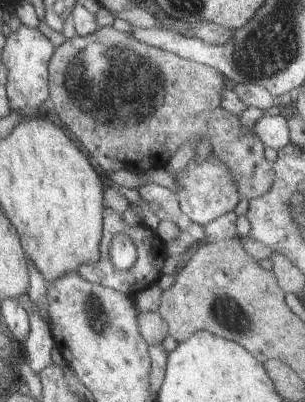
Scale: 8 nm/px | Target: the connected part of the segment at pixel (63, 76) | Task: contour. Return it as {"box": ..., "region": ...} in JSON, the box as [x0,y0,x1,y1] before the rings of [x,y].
{"box":[48,26,274,201],"region":[[[112,26],[99,28],[93,34],[88,37],[79,37],[67,40],[61,46],[54,50],[53,56],[48,62],[48,91],[49,100],[53,102],[53,112],[57,114],[63,130],[69,132],[71,136],[77,138],[77,142],[81,144],[81,148],[85,148],[89,152],[89,158],[93,157],[93,164],[100,164],[101,168],[107,170],[107,172],[113,172],[116,169],[129,169],[137,172],[147,172],[151,168],[157,168],[167,164],[169,157],[173,155],[180,146],[183,144],[193,144],[193,148],[196,148],[197,144],[203,140],[203,138],[209,138],[211,140],[211,150],[214,156],[218,159],[219,163],[223,163],[228,169],[230,169],[233,175],[234,183],[236,184],[240,199],[250,201],[251,199],[263,196],[274,183],[274,170],[273,162],[264,157],[264,144],[261,139],[255,134],[254,128],[247,130],[244,124],[240,124],[240,116],[234,115],[229,111],[221,107],[221,92],[225,88],[225,78],[217,69],[211,68],[209,65],[202,65],[201,63],[194,63],[193,61],[182,59],[180,56],[173,56],[169,52],[163,52],[163,50],[157,50],[157,48],[151,48],[145,43],[139,42],[130,36],[129,33],[123,31],[117,31]]]}

